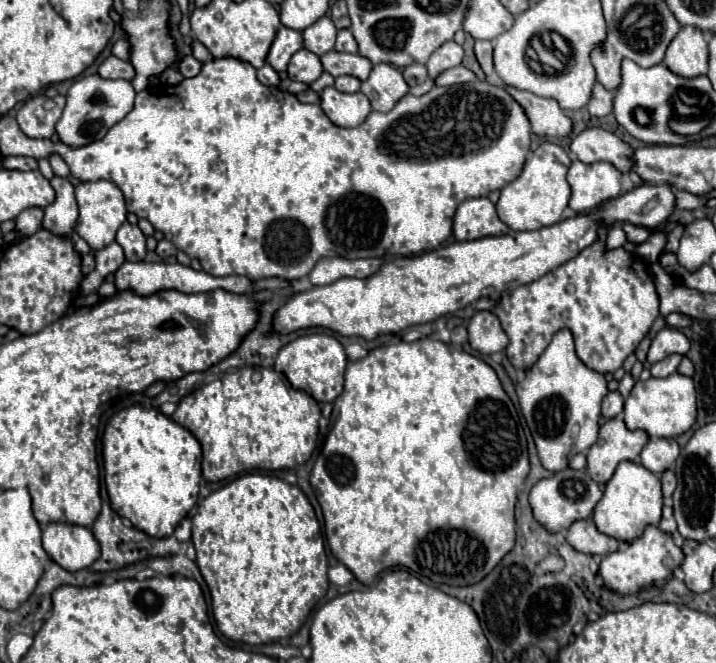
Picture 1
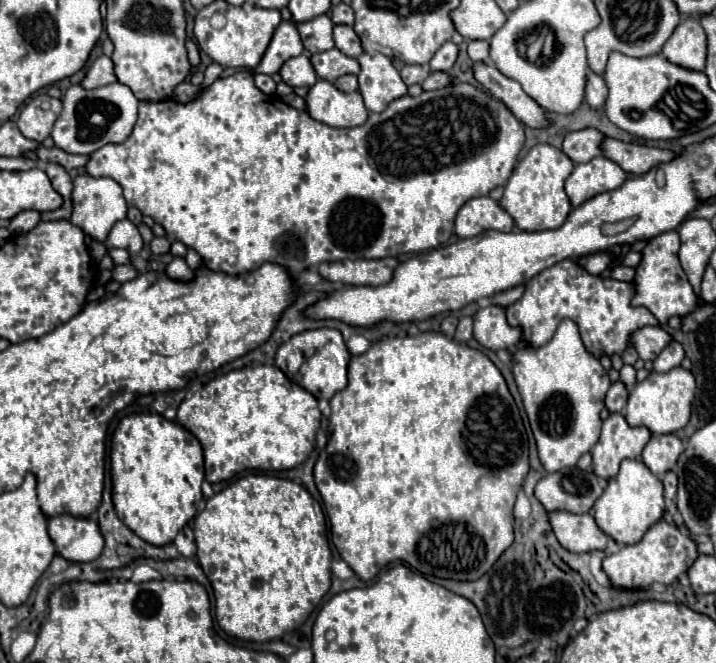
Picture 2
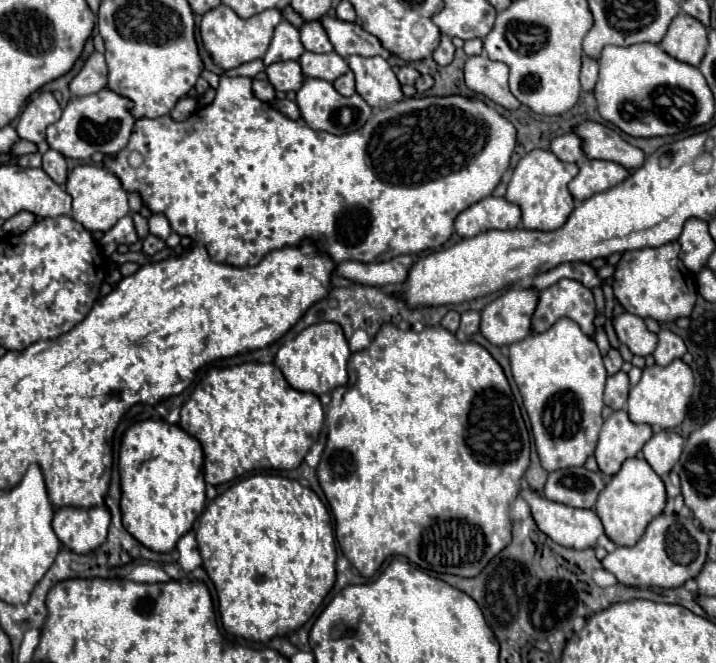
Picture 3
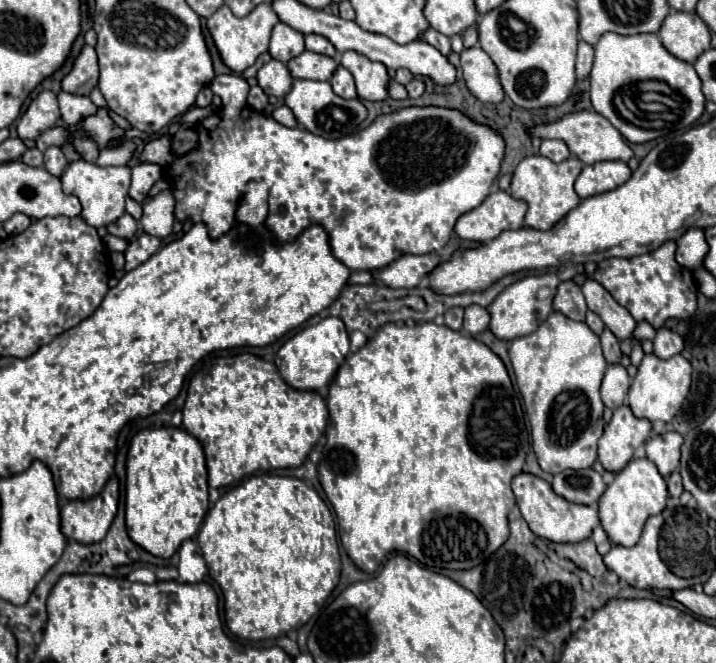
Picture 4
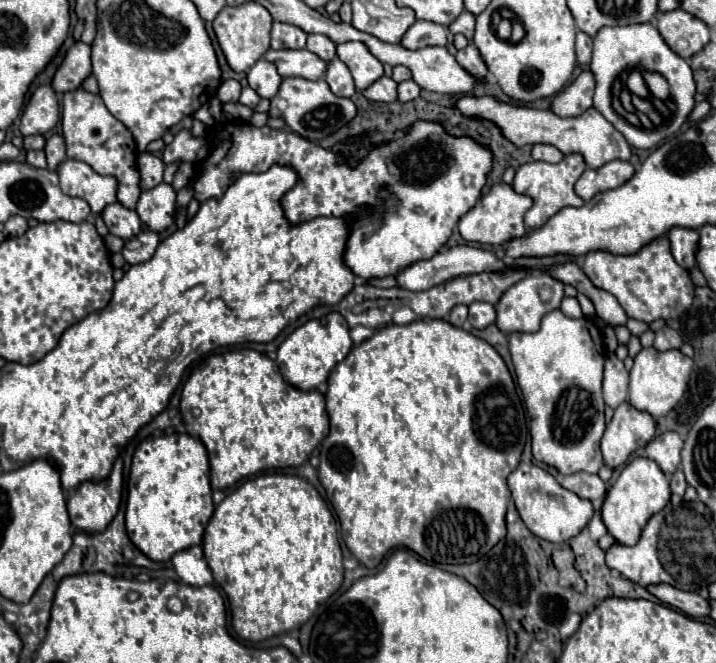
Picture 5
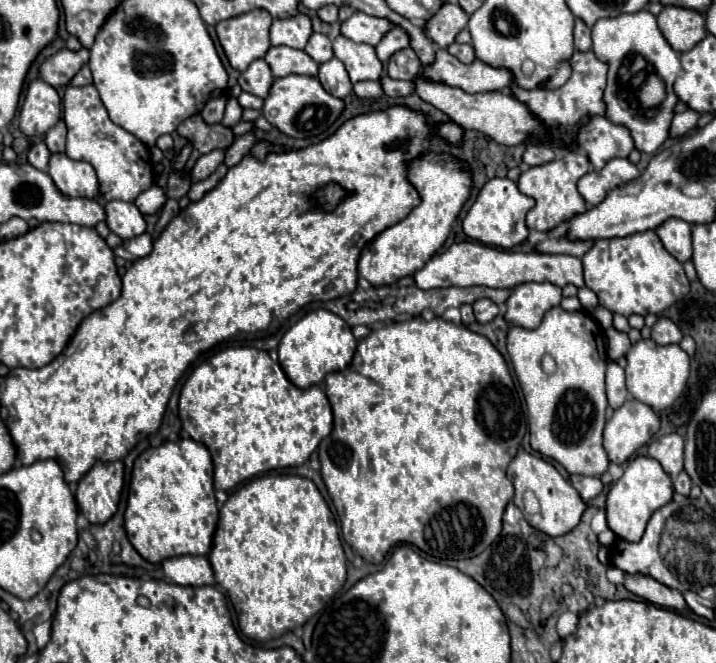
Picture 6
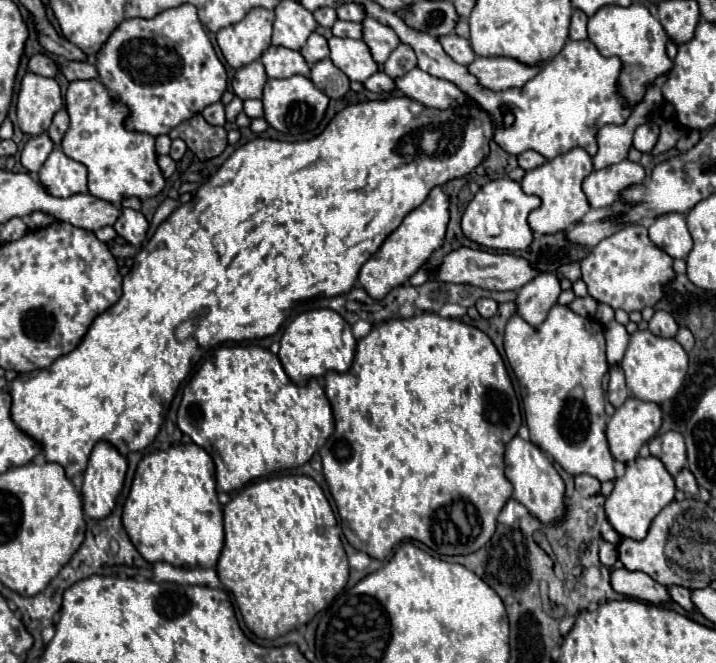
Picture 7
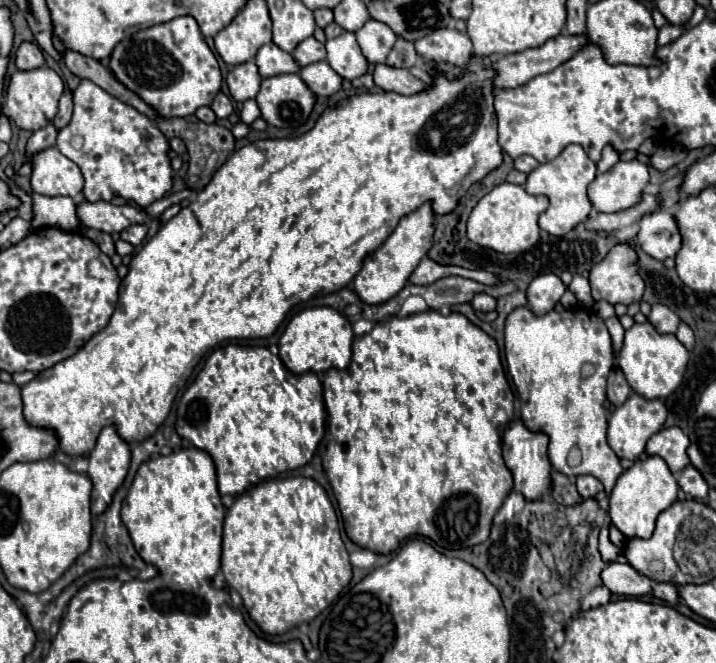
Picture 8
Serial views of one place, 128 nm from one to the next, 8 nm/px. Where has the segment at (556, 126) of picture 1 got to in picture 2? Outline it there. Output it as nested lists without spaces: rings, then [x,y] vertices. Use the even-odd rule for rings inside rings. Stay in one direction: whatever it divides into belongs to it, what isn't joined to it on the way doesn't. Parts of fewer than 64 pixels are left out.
[[[478,62],[472,66],[474,78],[500,102],[506,104],[506,108],[526,126],[538,128],[548,126],[544,118],[544,110],[522,90],[522,86],[516,80],[506,78],[496,66]]]

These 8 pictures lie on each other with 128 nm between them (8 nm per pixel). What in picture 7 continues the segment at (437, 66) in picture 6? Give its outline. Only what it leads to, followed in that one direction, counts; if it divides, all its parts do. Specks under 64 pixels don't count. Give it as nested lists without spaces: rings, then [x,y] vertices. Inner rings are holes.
[[[494,56],[494,58],[476,58],[468,70],[490,90],[506,90],[506,88],[522,88],[528,80],[532,80],[540,70],[542,64],[530,66],[518,62],[514,58]]]

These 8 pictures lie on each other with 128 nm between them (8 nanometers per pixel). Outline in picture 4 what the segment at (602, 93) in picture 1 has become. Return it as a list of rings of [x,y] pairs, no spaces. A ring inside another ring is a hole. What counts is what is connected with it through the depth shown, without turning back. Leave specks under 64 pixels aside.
[[[580,40],[578,42],[578,60],[576,60],[576,74],[580,80],[584,80],[590,74],[592,62],[594,62],[594,48],[588,42]]]

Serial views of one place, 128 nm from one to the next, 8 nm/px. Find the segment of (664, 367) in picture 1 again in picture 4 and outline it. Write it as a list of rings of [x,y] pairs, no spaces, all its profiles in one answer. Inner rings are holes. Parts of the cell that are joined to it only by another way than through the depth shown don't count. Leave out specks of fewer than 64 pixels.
[[[666,328],[656,330],[656,338],[654,338],[654,354],[660,358],[670,358],[674,354],[680,354],[684,348],[682,338]]]

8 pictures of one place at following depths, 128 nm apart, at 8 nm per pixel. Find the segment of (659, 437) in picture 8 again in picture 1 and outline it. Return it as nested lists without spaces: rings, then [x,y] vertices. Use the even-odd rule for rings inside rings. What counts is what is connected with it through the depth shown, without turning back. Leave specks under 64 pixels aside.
[[[654,436],[644,446],[640,458],[642,458],[644,468],[648,468],[654,474],[662,474],[676,462],[678,454],[680,454],[680,446],[674,438],[656,438]]]

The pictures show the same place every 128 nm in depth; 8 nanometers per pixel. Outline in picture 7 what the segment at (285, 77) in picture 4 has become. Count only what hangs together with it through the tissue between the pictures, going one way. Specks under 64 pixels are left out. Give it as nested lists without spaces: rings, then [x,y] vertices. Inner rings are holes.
[[[252,62],[248,66],[242,66],[240,70],[236,70],[234,80],[232,80],[232,90],[240,100],[248,100],[248,98],[260,98],[262,96],[262,86],[264,86],[266,72],[262,62]]]

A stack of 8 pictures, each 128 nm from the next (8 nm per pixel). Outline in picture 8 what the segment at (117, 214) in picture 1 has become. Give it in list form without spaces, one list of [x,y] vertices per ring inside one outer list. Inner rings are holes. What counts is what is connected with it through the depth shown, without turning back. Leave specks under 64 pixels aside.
[[[46,148],[36,152],[32,158],[30,184],[32,192],[44,196],[72,196],[80,198],[84,178],[80,168],[60,154],[58,148]]]

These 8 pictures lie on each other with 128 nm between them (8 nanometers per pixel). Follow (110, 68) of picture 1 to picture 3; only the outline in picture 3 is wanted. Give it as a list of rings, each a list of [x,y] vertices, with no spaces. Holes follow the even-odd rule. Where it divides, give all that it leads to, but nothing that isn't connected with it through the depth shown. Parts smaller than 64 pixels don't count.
[[[92,52],[84,62],[82,70],[70,82],[70,92],[72,96],[96,94],[102,88],[106,88],[106,80],[108,80],[108,70],[106,70],[104,56],[100,52]]]

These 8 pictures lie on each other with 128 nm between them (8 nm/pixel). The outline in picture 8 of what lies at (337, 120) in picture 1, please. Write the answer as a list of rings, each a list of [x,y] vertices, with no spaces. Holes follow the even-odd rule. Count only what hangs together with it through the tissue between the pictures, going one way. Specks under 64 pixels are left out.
[[[280,74],[264,78],[256,96],[262,118],[278,128],[294,128],[306,122],[316,96],[298,74]]]

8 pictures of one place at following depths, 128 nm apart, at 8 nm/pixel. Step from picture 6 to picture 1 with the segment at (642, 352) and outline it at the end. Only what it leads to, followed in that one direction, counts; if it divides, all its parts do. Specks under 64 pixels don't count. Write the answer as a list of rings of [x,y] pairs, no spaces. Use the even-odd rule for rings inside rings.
[[[678,372],[666,378],[650,378],[646,382],[638,380],[624,402],[624,422],[630,430],[646,430],[650,436],[676,438],[686,432],[696,420],[696,390],[688,376]]]

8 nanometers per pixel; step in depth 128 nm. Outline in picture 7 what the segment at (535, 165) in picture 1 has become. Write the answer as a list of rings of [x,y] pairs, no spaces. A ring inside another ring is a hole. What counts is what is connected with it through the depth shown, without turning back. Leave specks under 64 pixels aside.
[[[572,148],[570,152],[556,156],[554,160],[544,162],[540,168],[528,170],[526,176],[522,178],[520,186],[526,194],[536,194],[536,196],[542,198],[542,206],[536,208],[528,216],[530,228],[534,232],[540,232],[540,234],[556,234],[556,232],[566,230],[570,224],[578,222],[590,210],[590,204],[588,204],[586,194],[582,190],[582,182],[592,172],[594,172],[592,158],[582,148]]]

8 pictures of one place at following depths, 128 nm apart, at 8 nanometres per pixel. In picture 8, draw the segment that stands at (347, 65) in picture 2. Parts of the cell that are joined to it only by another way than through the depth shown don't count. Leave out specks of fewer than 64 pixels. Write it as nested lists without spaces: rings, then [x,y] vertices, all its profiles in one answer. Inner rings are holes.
[[[264,44],[258,54],[256,54],[256,66],[262,78],[268,76],[278,76],[278,74],[288,74],[288,72],[298,72],[298,64],[296,60],[284,52],[282,48],[278,48],[276,44]]]

